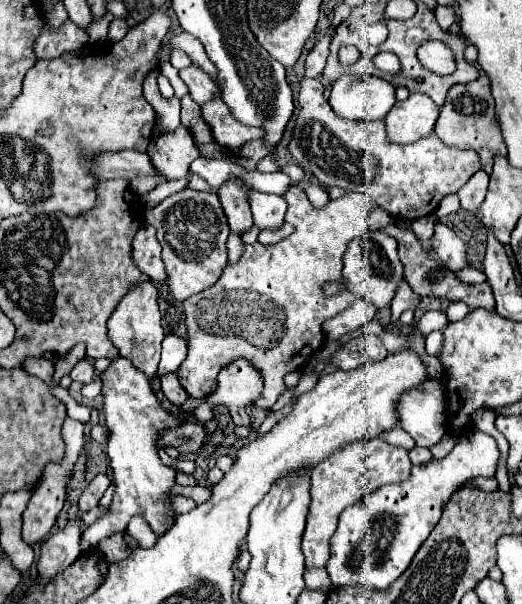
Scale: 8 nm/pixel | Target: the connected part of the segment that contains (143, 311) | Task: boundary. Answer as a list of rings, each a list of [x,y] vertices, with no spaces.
[[[148,283],[136,285],[116,307],[112,317],[108,319],[108,337],[114,343],[114,347],[120,351],[122,357],[130,359],[136,369],[146,373],[148,381],[154,385],[158,381],[158,363],[160,363],[160,343],[164,339],[162,329],[162,317],[158,311],[158,291],[156,287]]]

